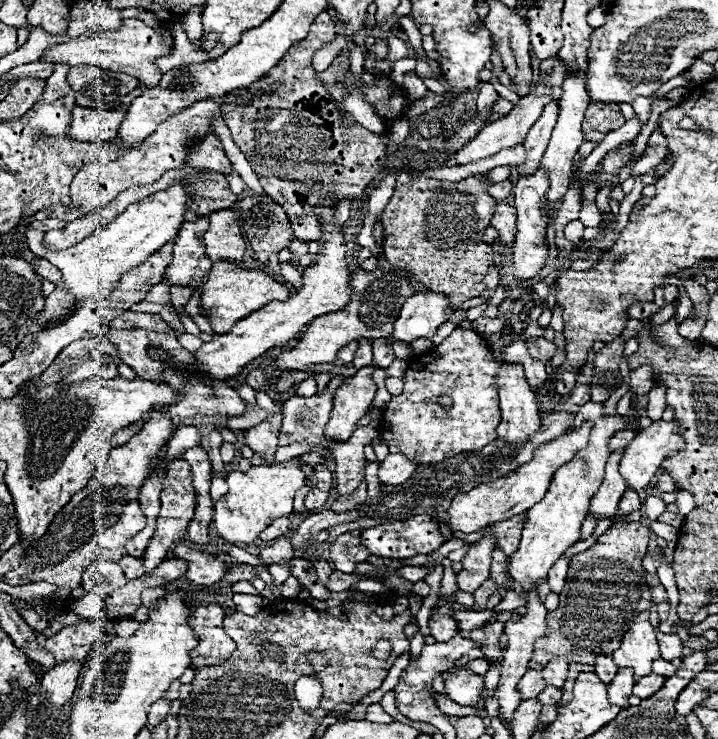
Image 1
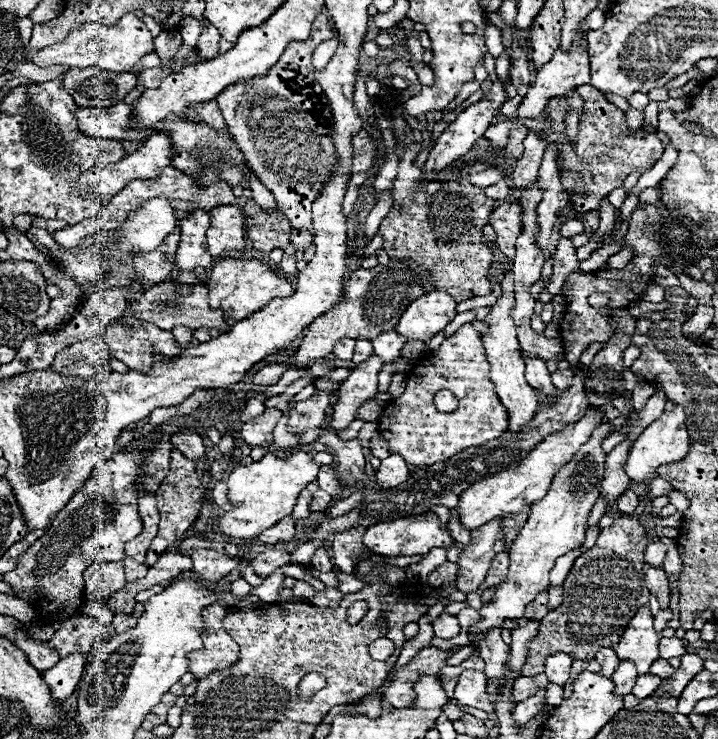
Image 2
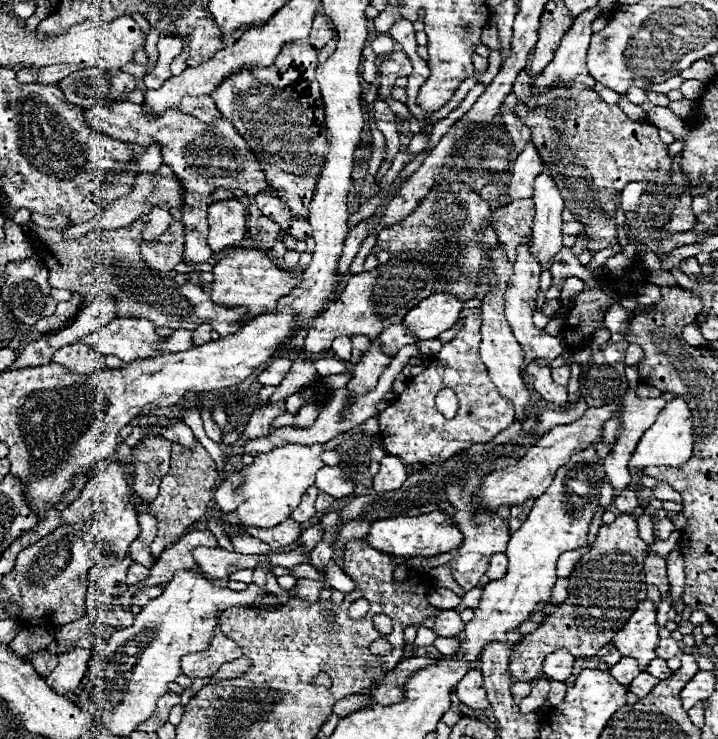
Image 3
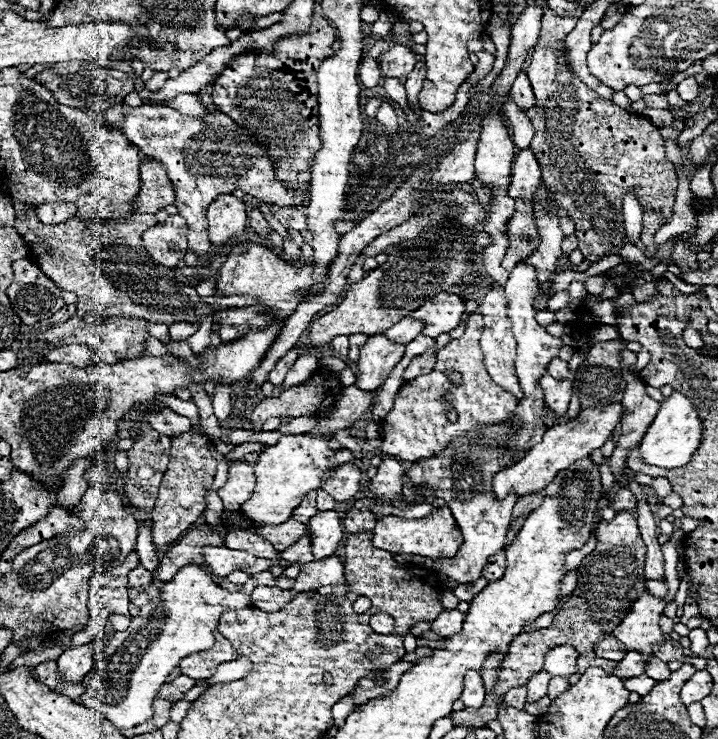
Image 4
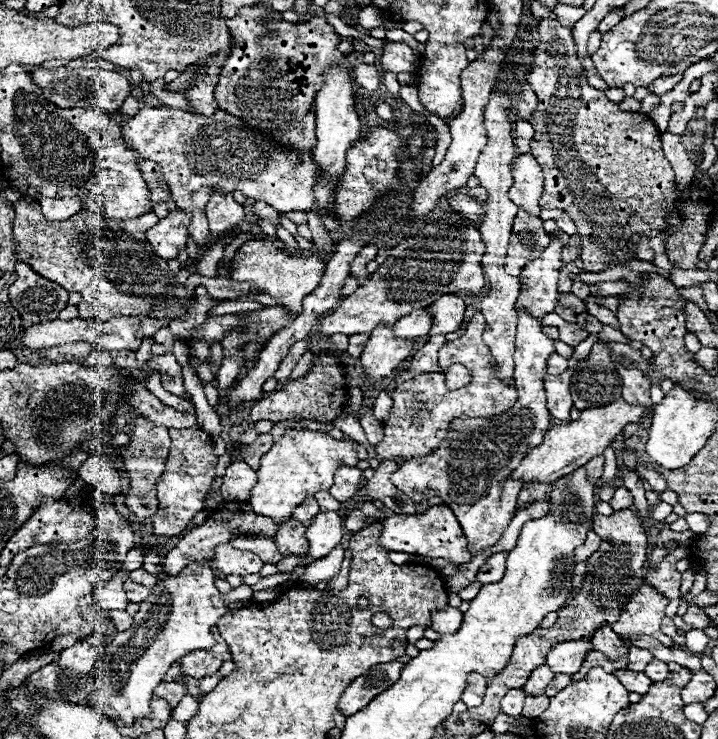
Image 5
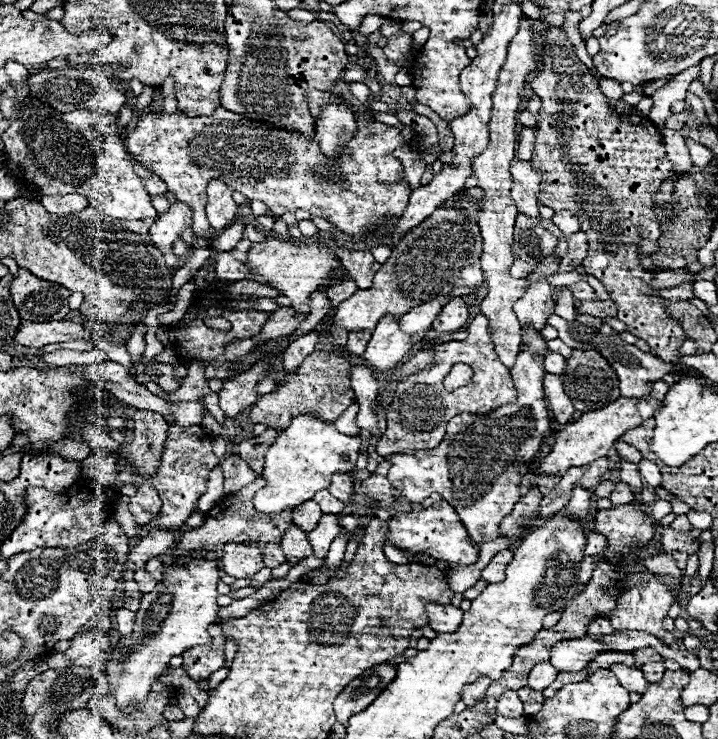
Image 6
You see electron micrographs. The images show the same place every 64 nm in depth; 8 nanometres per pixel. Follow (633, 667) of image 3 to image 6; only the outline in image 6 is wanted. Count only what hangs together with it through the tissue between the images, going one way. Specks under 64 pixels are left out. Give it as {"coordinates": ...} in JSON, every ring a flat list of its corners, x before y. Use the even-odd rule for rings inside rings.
{"coordinates":[[638,648,638,650,634,650,634,658,636,658,634,666,642,666,644,662,650,662,652,656,658,656,658,650,654,650,654,648]]}

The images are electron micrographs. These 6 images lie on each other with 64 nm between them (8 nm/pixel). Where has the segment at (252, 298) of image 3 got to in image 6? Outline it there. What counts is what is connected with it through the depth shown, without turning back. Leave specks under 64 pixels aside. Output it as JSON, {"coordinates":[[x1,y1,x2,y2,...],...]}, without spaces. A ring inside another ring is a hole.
{"coordinates":[[268,236,266,242,252,244,248,252,248,268,252,274,260,274,268,278,272,288,278,288,282,296,288,296,292,300,292,308,306,314,310,306,310,296,322,288,340,284,344,280,350,280,350,274,340,264,334,250,320,246,316,242,312,244,300,244,290,240,280,240,274,236]]}

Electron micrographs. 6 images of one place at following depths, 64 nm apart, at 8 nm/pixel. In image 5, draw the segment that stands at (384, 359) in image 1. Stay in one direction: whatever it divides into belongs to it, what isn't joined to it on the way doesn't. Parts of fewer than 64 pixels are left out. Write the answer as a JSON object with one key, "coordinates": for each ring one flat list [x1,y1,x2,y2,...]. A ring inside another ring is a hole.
{"coordinates":[[418,308,408,316,402,316,398,324,394,324,394,334,402,338,426,336,430,330,430,312,426,308]]}

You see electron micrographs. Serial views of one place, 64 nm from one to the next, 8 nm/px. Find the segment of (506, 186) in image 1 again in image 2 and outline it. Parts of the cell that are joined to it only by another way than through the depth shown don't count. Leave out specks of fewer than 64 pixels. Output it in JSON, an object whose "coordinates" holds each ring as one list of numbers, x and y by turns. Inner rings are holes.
{"coordinates":[[498,182,498,184,486,186,486,188,484,188,484,194,486,194,488,198,492,198,492,200,502,200,502,198,506,198,506,196,510,194,510,188,508,188,506,182]]}

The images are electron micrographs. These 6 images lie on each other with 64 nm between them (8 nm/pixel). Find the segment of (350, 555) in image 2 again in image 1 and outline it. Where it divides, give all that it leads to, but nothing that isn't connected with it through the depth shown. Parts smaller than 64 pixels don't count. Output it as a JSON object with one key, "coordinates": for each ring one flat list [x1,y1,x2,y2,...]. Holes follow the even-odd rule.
{"coordinates":[[352,530,352,532,348,532,348,534,338,536,338,538,332,542,330,560,334,562,334,568,336,568,336,570,340,570,340,572,344,572,344,574,352,574,360,562,368,560,370,552,366,552,366,550,362,548,362,544,358,544,360,534,362,534,362,532]]}

